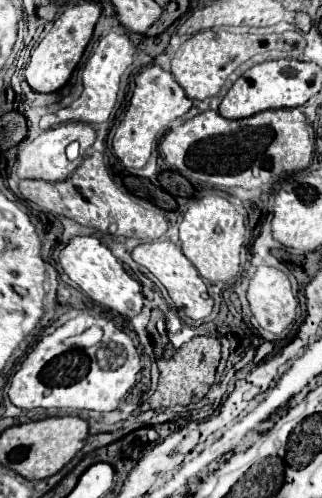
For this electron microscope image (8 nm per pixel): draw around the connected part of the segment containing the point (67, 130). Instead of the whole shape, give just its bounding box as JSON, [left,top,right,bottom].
[16,123,96,181]

